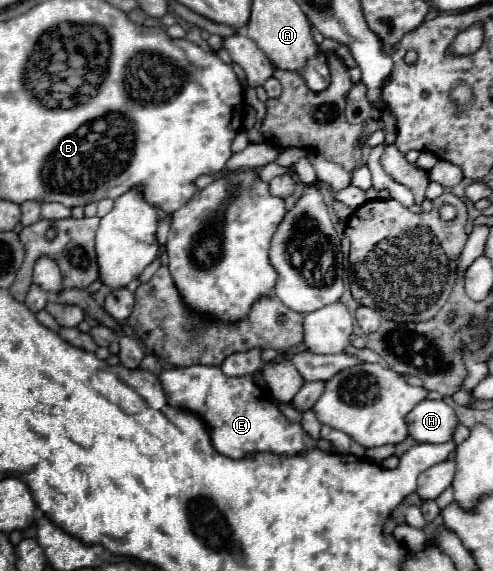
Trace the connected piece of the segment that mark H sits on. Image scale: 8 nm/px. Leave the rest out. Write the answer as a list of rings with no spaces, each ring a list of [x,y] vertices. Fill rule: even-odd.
[[[420,401],[408,415],[408,435],[418,443],[444,443],[458,425],[454,411],[440,401]]]

